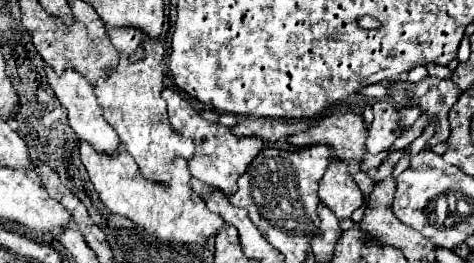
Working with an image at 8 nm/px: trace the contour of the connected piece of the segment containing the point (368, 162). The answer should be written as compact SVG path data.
M389 149L376 155L370 153L365 154L361 160L361 171L367 172L372 168L378 167L389 156L389 154Z

